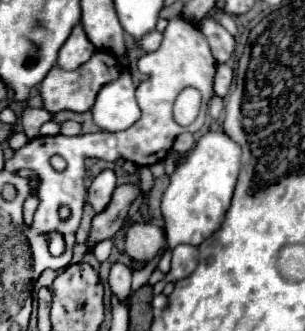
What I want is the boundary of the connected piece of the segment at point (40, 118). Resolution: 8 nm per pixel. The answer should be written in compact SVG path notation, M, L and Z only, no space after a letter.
M24 107L22 109L22 117L20 117L20 123L22 123L22 129L26 131L28 139L34 139L38 137L38 131L40 127L52 119L52 113L46 111L46 109L34 109L34 107Z

